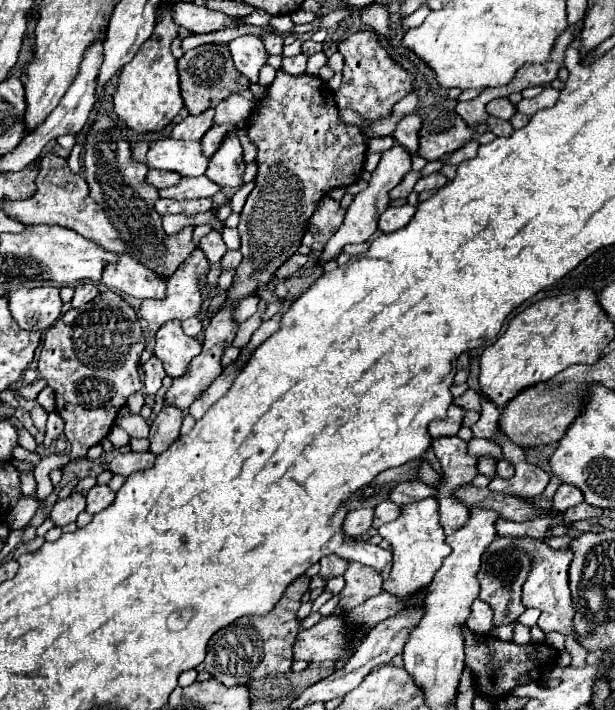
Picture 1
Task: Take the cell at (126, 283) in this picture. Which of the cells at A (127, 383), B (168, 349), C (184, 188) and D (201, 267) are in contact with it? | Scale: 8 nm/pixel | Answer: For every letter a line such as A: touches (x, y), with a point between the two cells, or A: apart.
A: touches (113, 290)
B: apart
C: apart
D: touches (158, 298)

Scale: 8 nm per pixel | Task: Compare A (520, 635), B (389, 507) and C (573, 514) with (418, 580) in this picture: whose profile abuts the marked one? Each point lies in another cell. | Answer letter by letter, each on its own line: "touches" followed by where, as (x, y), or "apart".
A: apart
B: touches (397, 516)
C: apart

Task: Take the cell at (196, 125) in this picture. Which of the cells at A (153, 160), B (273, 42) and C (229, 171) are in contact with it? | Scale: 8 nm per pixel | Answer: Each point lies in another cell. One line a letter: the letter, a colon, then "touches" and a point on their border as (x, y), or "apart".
A: touches (184, 139)
B: apart
C: apart

